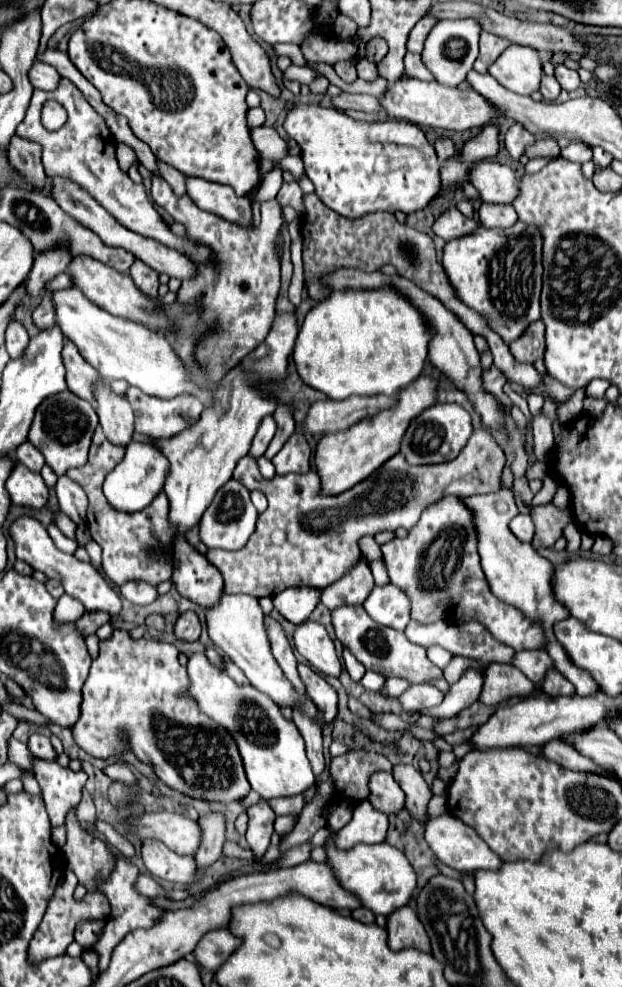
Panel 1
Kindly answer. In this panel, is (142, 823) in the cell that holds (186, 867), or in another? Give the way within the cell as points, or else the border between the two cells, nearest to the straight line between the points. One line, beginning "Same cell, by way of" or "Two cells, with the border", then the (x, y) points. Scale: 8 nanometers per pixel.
Two cells, with the border (142, 841), (147, 841), (150, 838), (153, 841), (162, 842), (169, 850), (174, 851), (178, 855), (195, 857)

